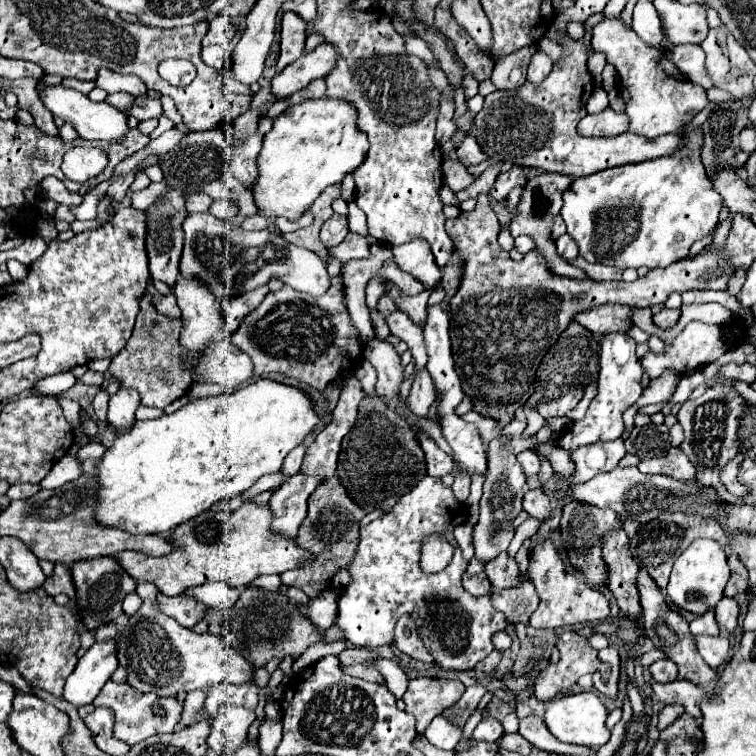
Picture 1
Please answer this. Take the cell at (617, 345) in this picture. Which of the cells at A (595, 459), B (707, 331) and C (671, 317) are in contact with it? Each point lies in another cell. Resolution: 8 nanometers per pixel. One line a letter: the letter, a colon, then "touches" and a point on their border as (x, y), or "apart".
A: touches (594, 442)
B: touches (641, 366)
C: apart

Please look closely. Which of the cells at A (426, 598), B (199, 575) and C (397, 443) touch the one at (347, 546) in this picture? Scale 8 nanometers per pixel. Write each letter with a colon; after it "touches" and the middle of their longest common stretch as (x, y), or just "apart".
A: touches (356, 550)
B: touches (301, 563)
C: touches (348, 495)

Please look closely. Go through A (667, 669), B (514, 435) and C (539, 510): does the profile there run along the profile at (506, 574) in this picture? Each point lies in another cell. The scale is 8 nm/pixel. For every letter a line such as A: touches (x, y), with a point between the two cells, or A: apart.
A: apart
B: touches (496, 556)
C: apart

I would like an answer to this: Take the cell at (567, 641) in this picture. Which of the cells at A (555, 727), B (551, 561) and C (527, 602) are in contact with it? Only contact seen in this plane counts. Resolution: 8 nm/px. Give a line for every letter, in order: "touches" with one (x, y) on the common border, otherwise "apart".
A: touches (555, 697)
B: touches (566, 627)
C: apart

